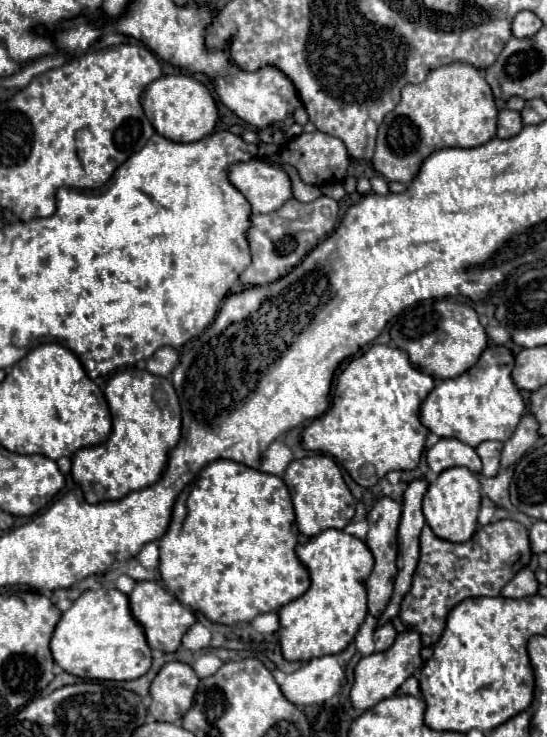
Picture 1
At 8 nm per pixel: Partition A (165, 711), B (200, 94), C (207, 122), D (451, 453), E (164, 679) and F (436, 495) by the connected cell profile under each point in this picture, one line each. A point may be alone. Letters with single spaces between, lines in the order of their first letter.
A E
B C
D
F

